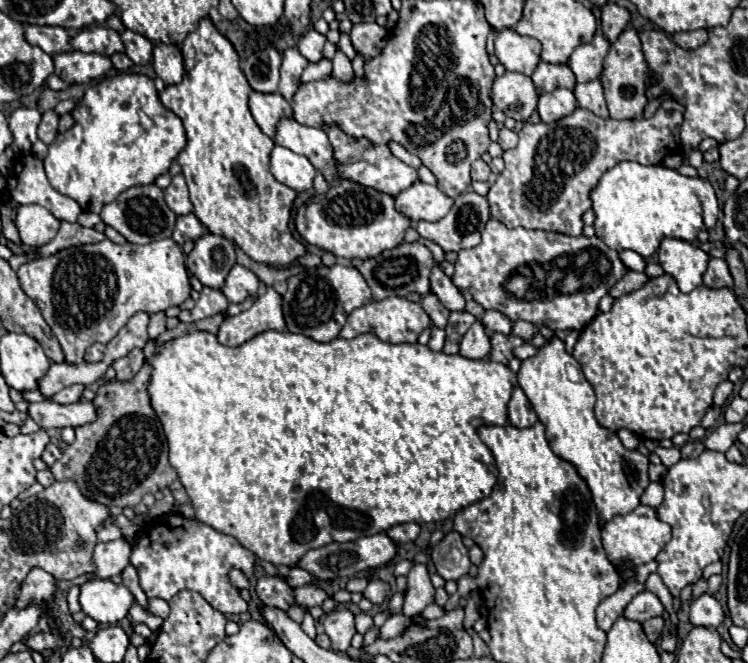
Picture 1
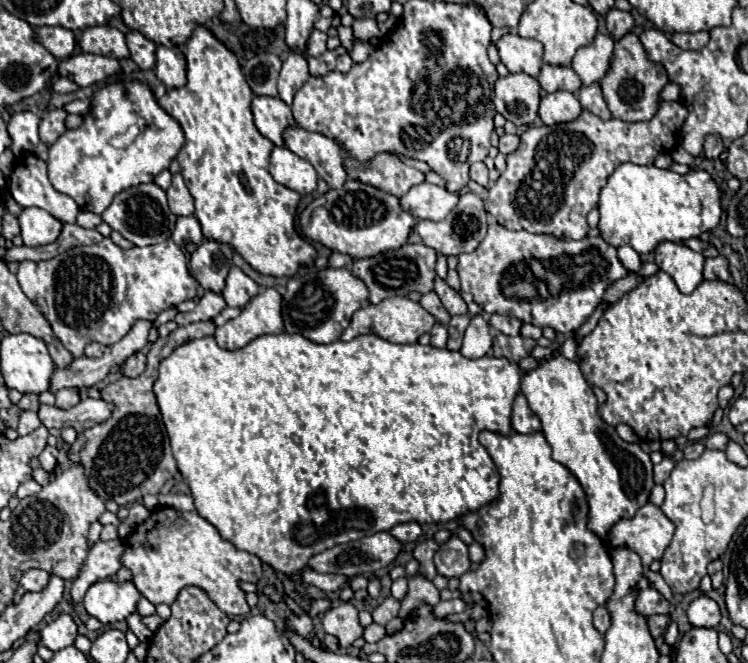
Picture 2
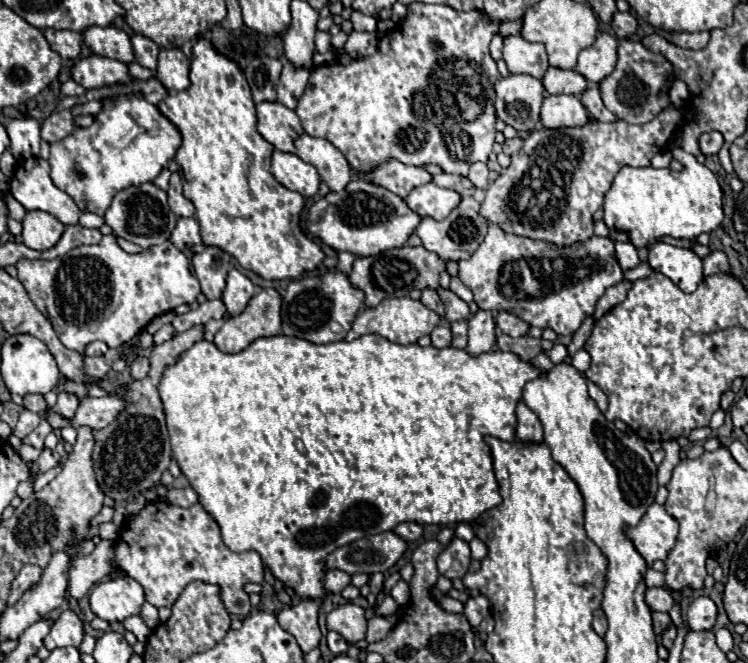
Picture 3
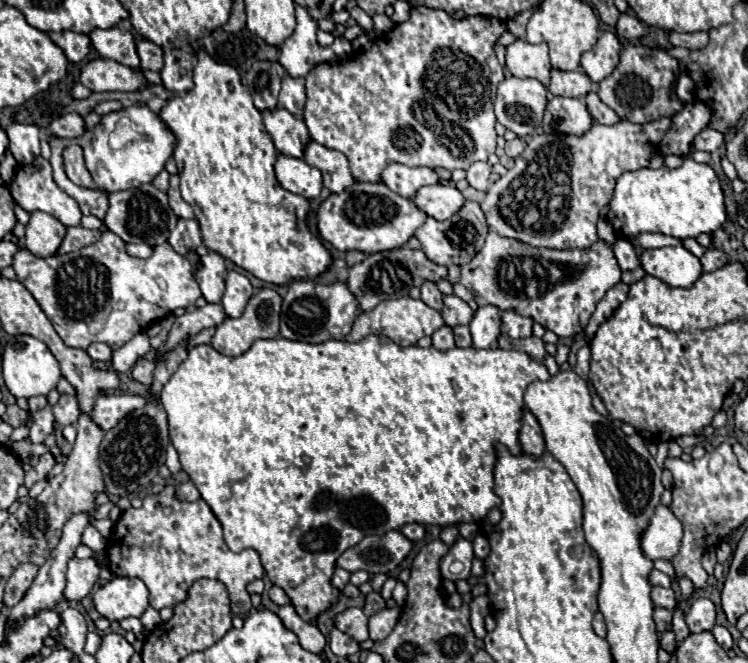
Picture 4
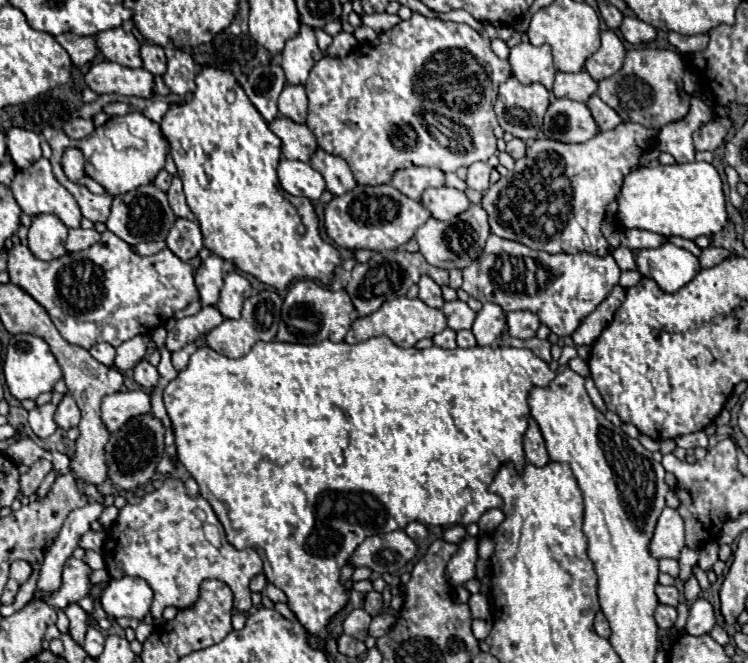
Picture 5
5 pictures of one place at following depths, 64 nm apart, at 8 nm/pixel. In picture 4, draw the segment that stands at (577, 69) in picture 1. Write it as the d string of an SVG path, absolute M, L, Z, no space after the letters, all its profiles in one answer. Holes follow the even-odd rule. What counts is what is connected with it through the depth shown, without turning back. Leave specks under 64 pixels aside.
M602 32L598 44L582 56L582 70L590 76L592 82L600 82L610 76L620 62L622 44L612 32Z

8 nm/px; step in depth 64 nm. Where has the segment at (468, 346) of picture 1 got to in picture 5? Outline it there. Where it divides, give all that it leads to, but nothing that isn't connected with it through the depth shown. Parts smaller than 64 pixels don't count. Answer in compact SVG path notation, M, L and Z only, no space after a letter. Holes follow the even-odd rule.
M484 304L478 312L472 332L480 346L492 346L506 329L506 312L498 304Z

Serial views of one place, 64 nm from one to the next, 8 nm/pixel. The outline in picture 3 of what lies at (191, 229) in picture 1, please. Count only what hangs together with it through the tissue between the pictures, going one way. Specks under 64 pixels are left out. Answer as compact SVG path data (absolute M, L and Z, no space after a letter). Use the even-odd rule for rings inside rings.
M180 218L174 232L172 232L172 236L170 236L170 242L182 252L192 248L192 246L202 244L198 220L196 218Z

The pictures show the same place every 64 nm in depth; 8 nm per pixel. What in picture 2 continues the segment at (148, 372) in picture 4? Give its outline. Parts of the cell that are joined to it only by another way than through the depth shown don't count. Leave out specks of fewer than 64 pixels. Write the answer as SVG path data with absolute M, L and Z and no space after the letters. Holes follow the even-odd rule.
M142 352L132 354L132 356L122 364L122 372L124 372L124 376L128 376L128 378L140 376L140 372L144 372L144 368L146 368L146 354L142 354Z

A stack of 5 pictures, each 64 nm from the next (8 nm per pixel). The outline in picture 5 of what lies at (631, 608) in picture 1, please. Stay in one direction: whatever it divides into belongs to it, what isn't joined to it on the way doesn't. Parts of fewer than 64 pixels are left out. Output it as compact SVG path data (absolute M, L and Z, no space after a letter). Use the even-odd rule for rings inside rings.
M656 586L656 596L660 604L668 604L668 606L676 606L680 602L680 592L676 586Z

